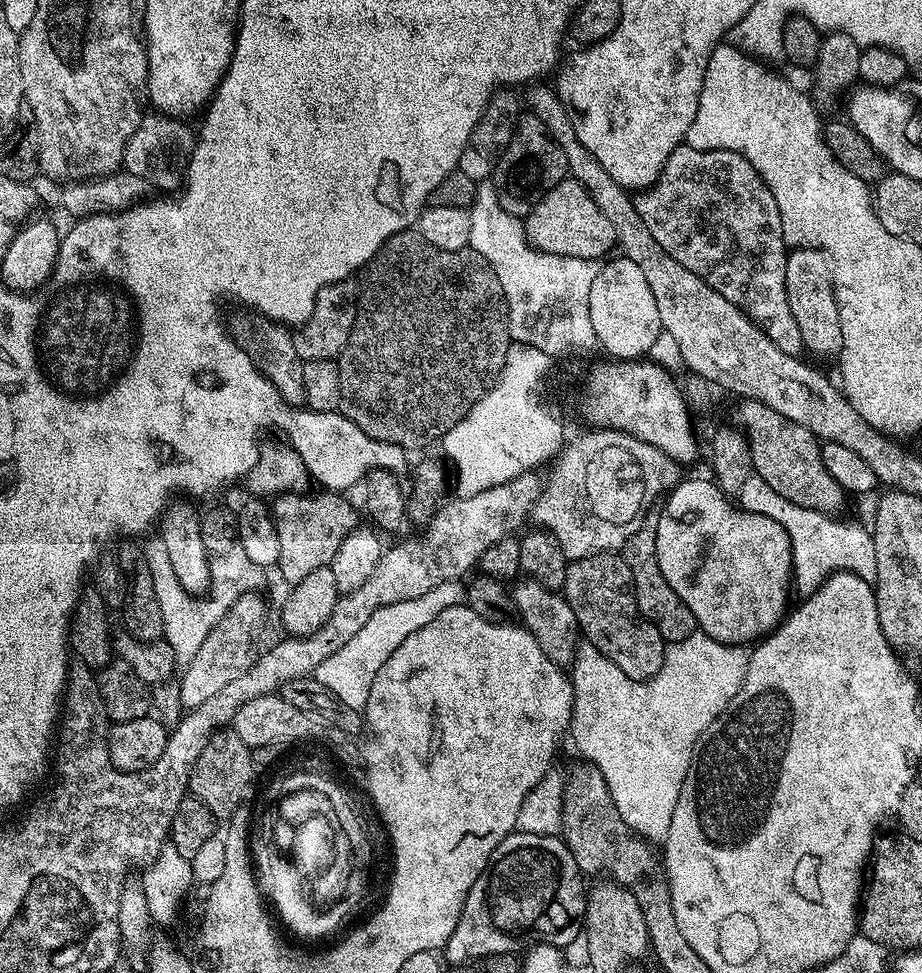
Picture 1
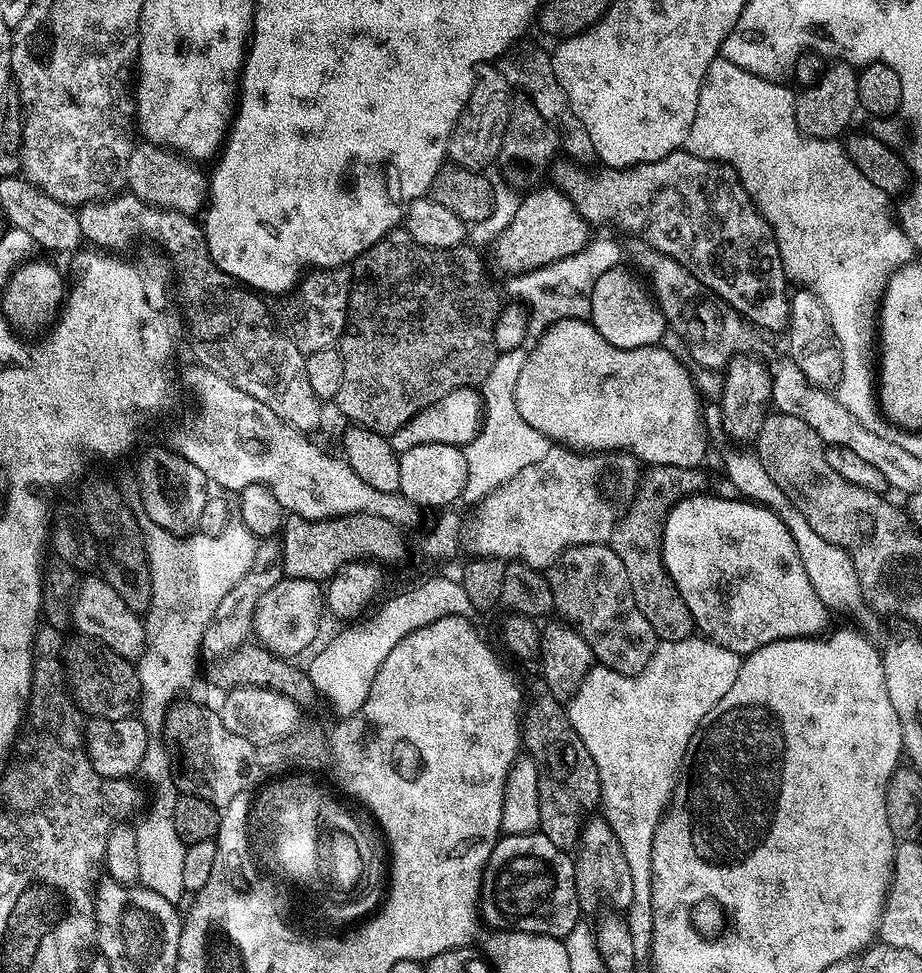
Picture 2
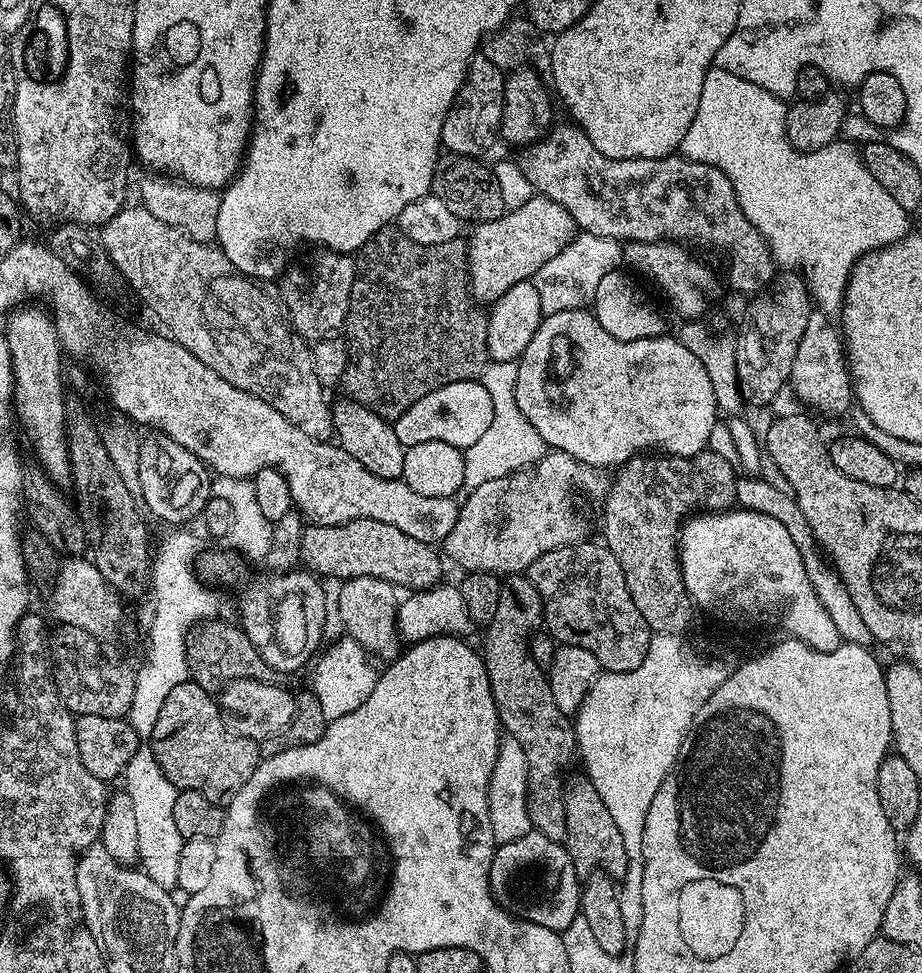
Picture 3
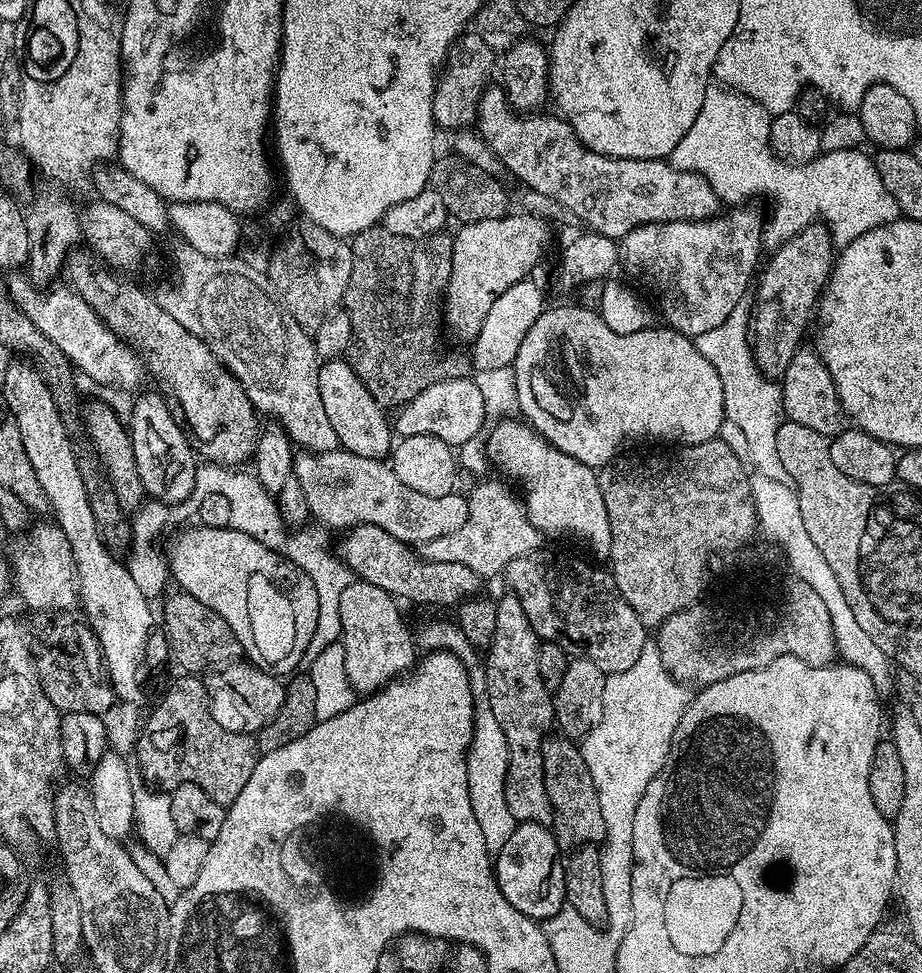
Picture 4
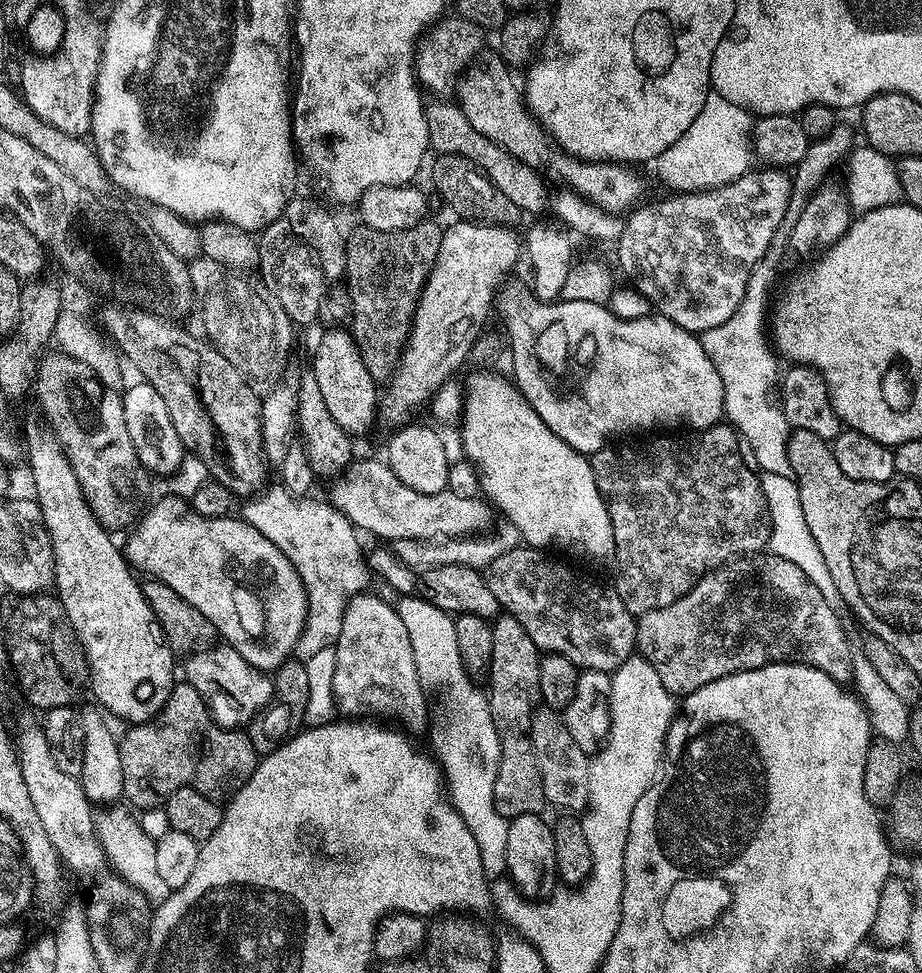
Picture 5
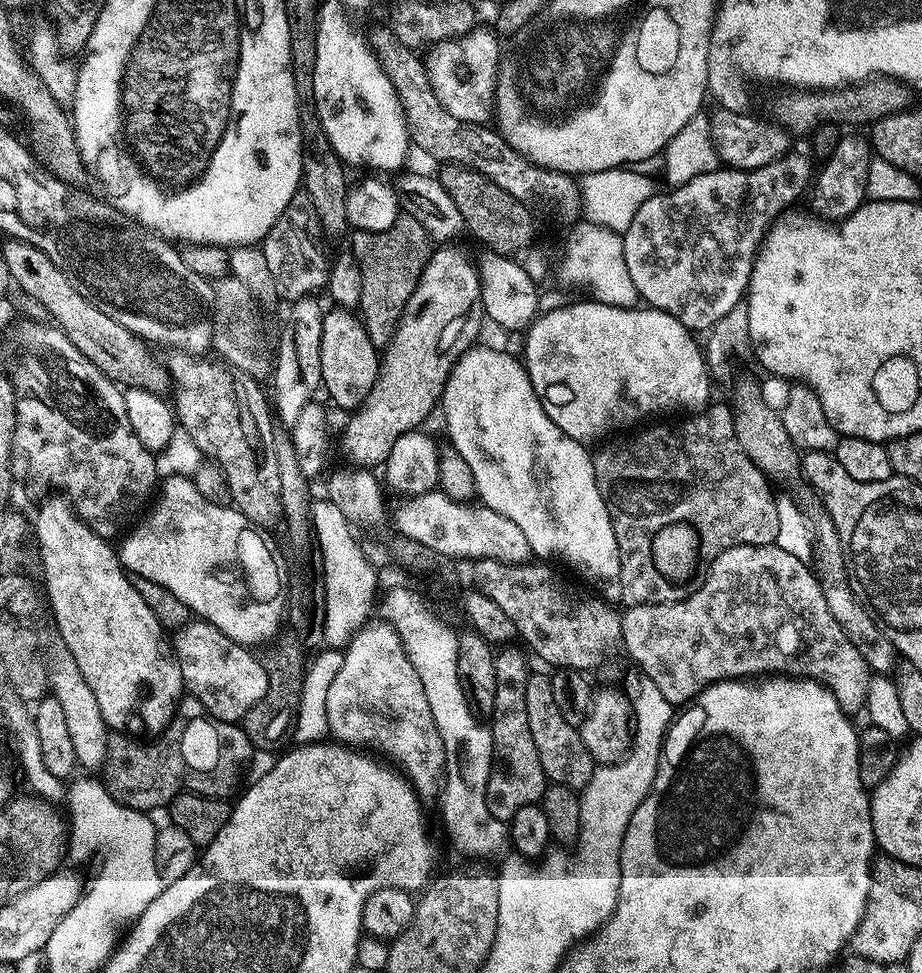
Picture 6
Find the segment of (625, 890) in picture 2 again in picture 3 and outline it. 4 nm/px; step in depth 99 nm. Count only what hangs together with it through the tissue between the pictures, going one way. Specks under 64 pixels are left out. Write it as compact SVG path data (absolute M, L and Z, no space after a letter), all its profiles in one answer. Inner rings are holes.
M587 775L567 777L564 785L564 809L566 834L562 843L570 854L572 865L576 867L576 875L583 878L590 872L602 871L611 878L623 877L628 859L626 848L622 846L622 834L618 834L618 826L614 826L614 818L610 818L606 802L598 798L598 790L594 790Z

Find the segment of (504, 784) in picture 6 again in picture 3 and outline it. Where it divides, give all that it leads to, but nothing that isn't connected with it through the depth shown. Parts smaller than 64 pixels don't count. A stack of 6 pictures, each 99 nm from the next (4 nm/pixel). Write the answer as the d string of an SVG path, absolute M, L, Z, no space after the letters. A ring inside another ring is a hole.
M508 574L503 577L500 585L500 593L498 594L498 611L494 614L494 618L486 625L486 631L488 632L484 636L484 648L482 647L482 655L484 658L484 665L486 666L486 674L490 678L490 690L492 691L492 697L496 703L496 709L500 715L500 722L503 731L507 735L518 738L518 743L522 745L522 750L526 750L526 766L528 767L528 797L526 798L526 806L528 807L528 813L530 814L530 822L533 829L537 832L541 832L546 838L551 840L563 841L566 834L566 810L564 809L564 785L565 781L560 780L560 748L570 748L570 750L576 748L576 729L573 721L568 717L565 712L558 708L556 702L554 702L554 695L551 694L551 686L548 680L548 672L545 669L540 668L538 662L532 656L532 652L529 648L529 643L534 633L541 627L542 617L544 614L544 604L540 601L540 595L538 590L534 590L534 582L528 580L527 575L524 574Z

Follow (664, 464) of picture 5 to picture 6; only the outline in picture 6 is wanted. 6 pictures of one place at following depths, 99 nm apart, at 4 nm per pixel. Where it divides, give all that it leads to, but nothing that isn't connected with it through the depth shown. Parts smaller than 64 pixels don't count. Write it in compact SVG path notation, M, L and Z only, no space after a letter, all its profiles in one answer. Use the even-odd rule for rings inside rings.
M715 402L709 403L707 407L703 410L697 411L695 414L689 415L692 416L689 420L684 420L681 424L656 424L653 428L644 428L641 427L639 430L641 432L636 432L633 436L624 436L621 440L612 440L609 439L607 443L608 445L605 448L600 448L597 452L594 452L592 456L592 465L594 466L594 474L596 475L596 485L598 486L598 490L602 494L602 498L606 502L606 506L608 507L608 513L610 514L610 518L612 519L612 525L614 526L614 538L618 542L618 554L626 554L626 552L632 552L632 548L634 550L640 550L640 548L648 548L648 536L654 535L654 529L660 524L665 524L668 520L682 520L685 518L714 518L714 516L718 516L718 514L722 514L724 518L728 518L728 526L730 526L730 532L732 532L732 528L736 530L736 546L742 546L743 544L775 544L776 539L778 538L778 506L776 505L776 497L777 493L775 491L772 492L773 485L770 483L767 476L765 476L764 471L760 469L759 464L755 464L753 460L748 457L746 454L746 450L742 450L742 446L738 442L738 438L736 437L736 427L734 426L734 412L731 407L728 408L724 404L715 404Z

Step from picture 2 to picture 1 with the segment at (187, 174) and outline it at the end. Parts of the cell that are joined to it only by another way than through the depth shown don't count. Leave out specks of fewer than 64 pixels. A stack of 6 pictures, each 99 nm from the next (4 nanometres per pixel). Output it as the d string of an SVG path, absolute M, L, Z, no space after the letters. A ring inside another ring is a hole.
M148 114L145 115L143 122L138 126L138 130L134 130L134 134L130 134L130 142L126 142L126 150L124 151L123 171L130 174L138 174L138 178L142 178L153 189L168 188L164 190L176 190L184 183L186 169L188 167L188 159L192 156L192 146L194 143L194 132L187 128L183 119L169 116L167 114Z

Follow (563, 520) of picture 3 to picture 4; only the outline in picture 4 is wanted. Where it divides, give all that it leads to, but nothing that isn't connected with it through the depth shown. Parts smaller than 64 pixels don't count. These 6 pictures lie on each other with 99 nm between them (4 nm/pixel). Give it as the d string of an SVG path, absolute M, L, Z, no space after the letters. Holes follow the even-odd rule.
M503 479L500 480L482 481L473 490L472 496L467 497L466 522L462 522L462 526L458 526L454 534L442 534L442 538L434 538L419 545L419 555L434 562L462 562L462 566L470 566L474 574L488 578L499 572L501 575L508 564L514 562L514 558L522 558L522 554L537 551L541 547L540 529L530 522L521 497L515 491L512 493Z

